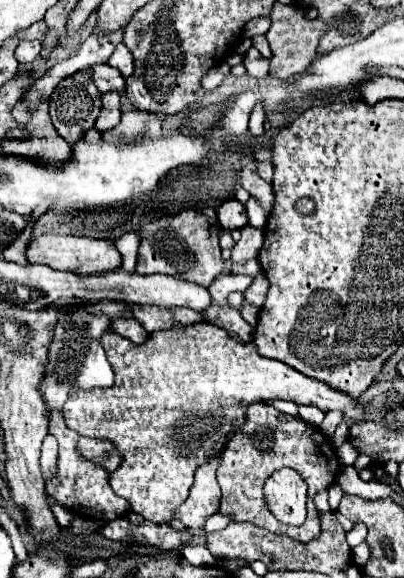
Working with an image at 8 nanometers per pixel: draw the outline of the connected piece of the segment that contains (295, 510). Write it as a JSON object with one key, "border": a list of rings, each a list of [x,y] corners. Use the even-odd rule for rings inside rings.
{"border":[[[293,469],[275,471],[265,483],[265,501],[275,517],[285,525],[303,525],[307,483]]]}

